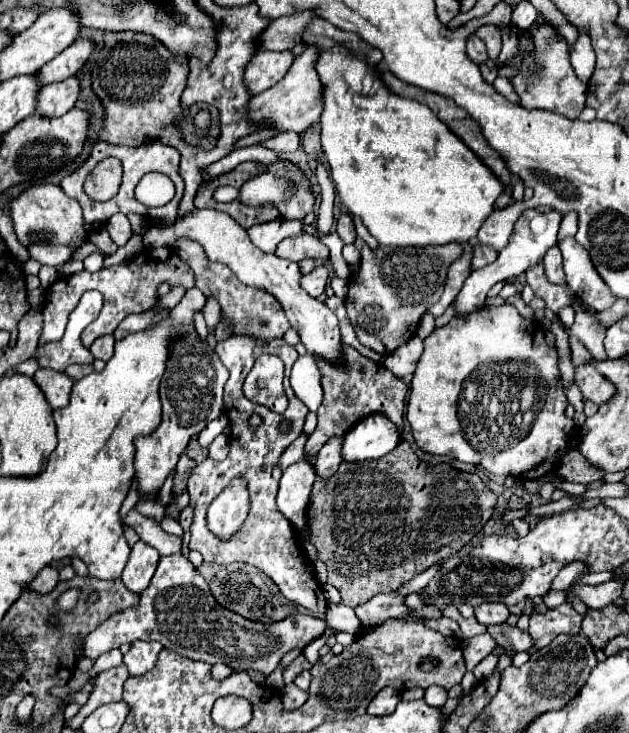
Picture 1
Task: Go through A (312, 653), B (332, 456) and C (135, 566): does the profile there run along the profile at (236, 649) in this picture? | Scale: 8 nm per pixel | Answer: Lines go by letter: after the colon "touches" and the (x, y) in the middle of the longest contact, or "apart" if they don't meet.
A: touches (312, 640)
B: apart
C: touches (152, 575)

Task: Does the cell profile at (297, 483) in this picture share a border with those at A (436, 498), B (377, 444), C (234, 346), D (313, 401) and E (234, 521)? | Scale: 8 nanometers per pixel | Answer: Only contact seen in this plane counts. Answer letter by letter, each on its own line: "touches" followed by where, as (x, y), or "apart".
A: touches (308, 531)
B: apart
C: touches (297, 534)
D: apart
E: apart

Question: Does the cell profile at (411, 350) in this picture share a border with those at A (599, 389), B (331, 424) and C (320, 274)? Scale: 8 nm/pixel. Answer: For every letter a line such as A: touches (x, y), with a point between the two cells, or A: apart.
A: apart
B: touches (391, 372)
C: apart

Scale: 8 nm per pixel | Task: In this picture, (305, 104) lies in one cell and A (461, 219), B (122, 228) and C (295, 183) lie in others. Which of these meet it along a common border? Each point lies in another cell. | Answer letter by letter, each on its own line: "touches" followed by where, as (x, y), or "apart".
A: touches (322, 84)
B: apart
C: apart

